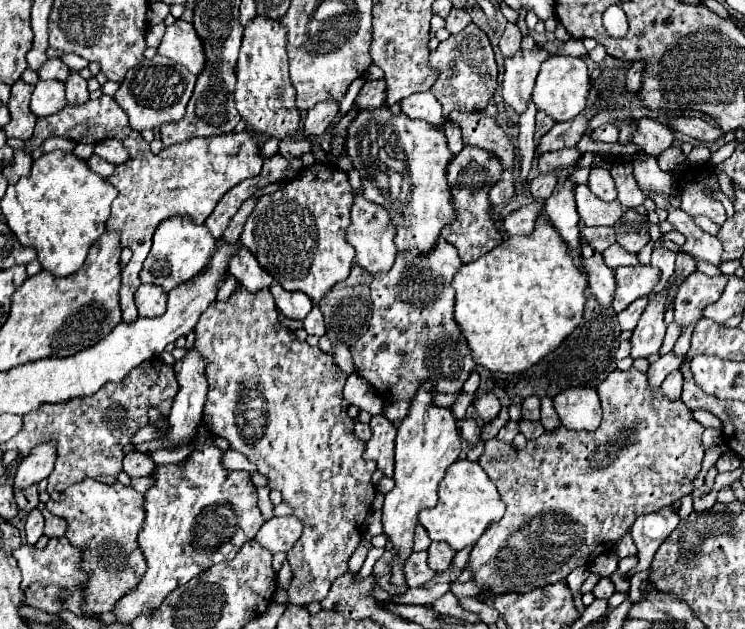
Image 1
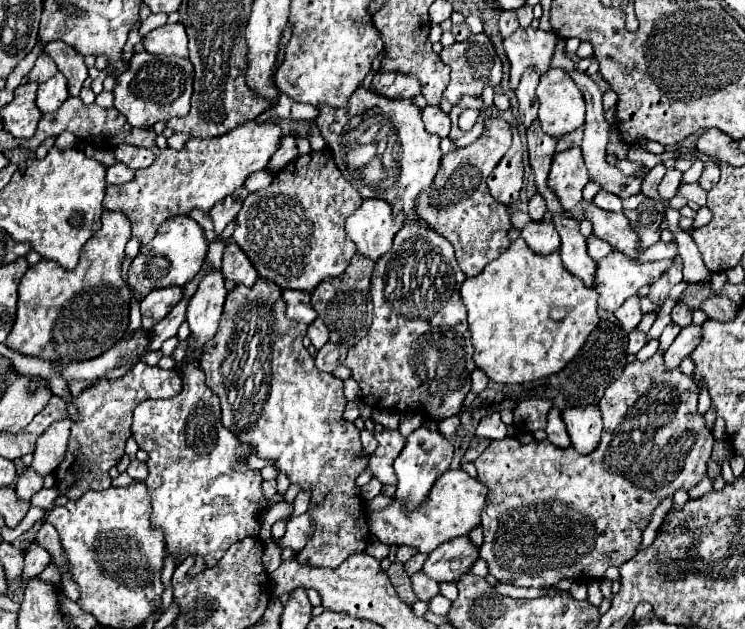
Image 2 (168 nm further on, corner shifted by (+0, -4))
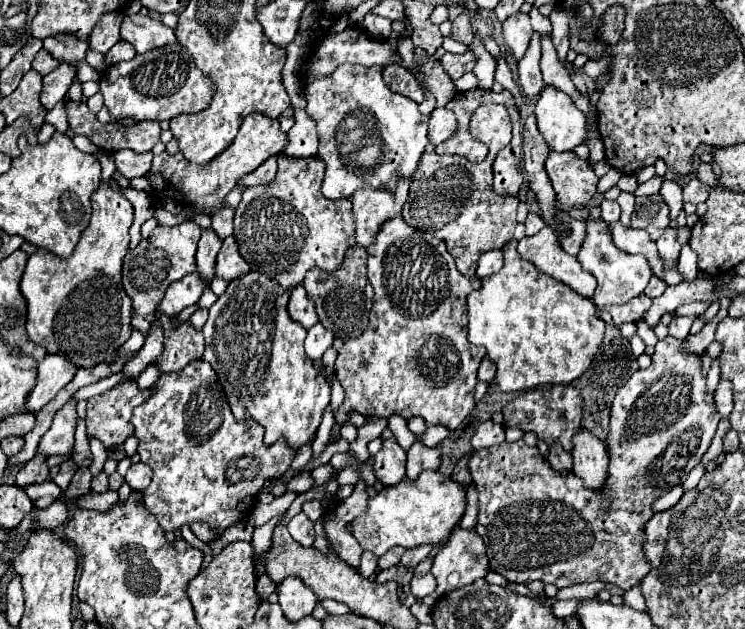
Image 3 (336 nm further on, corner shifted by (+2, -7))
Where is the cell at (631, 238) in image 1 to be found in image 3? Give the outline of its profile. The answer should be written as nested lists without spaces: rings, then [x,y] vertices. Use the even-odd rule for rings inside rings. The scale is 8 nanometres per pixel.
[[[636,197],[636,207],[632,213],[632,227],[648,231],[650,239],[656,241],[666,225],[670,223],[668,219],[668,205],[664,203],[662,197]]]

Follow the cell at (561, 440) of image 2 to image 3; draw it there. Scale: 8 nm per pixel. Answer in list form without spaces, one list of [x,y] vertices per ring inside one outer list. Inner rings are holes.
[[[558,443],[552,445],[552,449],[548,453],[548,461],[556,471],[562,471],[562,469],[570,471],[570,467],[572,467],[572,455]]]

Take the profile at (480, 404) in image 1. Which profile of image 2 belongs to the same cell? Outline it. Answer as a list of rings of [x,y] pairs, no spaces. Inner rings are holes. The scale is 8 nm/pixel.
[[[494,412],[494,414],[486,416],[486,418],[482,418],[478,428],[476,428],[476,436],[488,438],[488,440],[502,440],[502,438],[506,438],[506,424],[500,420],[500,414]]]

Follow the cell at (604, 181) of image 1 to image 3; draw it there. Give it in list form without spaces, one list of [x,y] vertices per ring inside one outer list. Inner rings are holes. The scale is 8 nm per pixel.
[[[602,201],[600,203],[600,209],[602,209],[602,219],[606,223],[612,223],[612,221],[618,221],[620,219],[620,205],[616,201]]]

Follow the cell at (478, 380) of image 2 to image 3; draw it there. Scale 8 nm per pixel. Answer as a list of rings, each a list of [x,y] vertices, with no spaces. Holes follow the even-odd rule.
[[[482,359],[480,369],[478,369],[478,379],[480,379],[482,383],[486,383],[486,385],[488,385],[488,383],[494,379],[494,375],[496,375],[496,365],[492,365],[490,361]]]

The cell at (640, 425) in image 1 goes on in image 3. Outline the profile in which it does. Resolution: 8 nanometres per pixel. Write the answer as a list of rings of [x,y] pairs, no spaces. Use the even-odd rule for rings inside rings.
[[[666,337],[656,343],[652,365],[638,369],[616,393],[610,409],[608,449],[608,477],[602,489],[588,489],[574,471],[554,471],[540,455],[538,447],[528,447],[524,439],[516,443],[500,443],[496,447],[480,449],[470,455],[468,467],[478,485],[478,525],[476,531],[484,539],[490,569],[514,583],[542,581],[558,589],[586,581],[606,581],[620,589],[634,587],[644,573],[648,561],[642,551],[642,527],[654,515],[652,503],[680,485],[688,473],[700,465],[718,427],[718,411],[712,395],[706,393],[706,379],[700,371],[698,355],[684,353],[682,341]]]

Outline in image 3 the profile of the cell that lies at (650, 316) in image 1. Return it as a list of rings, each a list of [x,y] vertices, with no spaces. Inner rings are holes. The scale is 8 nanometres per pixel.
[[[668,227],[664,231],[664,235],[656,241],[660,257],[664,261],[664,269],[672,269],[678,265],[678,257],[680,257],[680,243],[676,241],[676,229]]]

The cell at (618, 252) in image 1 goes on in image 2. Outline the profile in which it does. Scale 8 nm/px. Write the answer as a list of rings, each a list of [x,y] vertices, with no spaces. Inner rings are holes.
[[[590,234],[588,238],[586,238],[586,244],[588,244],[588,254],[590,254],[590,258],[594,258],[594,260],[600,260],[600,258],[604,258],[604,256],[608,256],[610,252],[612,252],[612,246],[610,244],[606,244],[606,242],[602,242],[598,236],[594,236],[594,234]]]

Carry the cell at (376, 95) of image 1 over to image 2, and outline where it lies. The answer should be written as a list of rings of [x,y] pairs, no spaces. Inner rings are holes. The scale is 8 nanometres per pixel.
[[[376,72],[372,80],[372,88],[392,100],[404,100],[404,98],[414,98],[416,94],[422,92],[422,84],[418,78],[408,76],[408,74],[398,74],[398,72]]]

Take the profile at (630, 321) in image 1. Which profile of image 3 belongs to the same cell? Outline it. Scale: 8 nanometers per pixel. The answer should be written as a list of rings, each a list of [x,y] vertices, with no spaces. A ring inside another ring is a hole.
[[[638,295],[634,297],[632,301],[628,301],[626,305],[620,305],[620,307],[612,307],[610,309],[610,315],[612,315],[612,321],[614,325],[624,325],[624,323],[632,323],[632,321],[638,321],[650,307],[652,299],[648,295]]]

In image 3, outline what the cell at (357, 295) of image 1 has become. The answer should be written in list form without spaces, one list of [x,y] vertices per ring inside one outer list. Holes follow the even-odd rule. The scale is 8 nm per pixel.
[[[354,245],[352,249],[348,249],[348,255],[344,257],[344,261],[336,273],[320,273],[320,269],[312,269],[312,273],[308,273],[308,277],[304,277],[304,289],[316,305],[320,323],[328,331],[332,331],[336,337],[340,337],[342,341],[362,335],[362,331],[368,325],[374,291],[372,291],[372,285],[366,275],[366,259],[368,259],[366,249],[360,245]]]

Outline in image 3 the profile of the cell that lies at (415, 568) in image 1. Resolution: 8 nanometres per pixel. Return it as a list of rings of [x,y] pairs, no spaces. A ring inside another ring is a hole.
[[[422,545],[420,549],[408,549],[406,553],[404,553],[404,557],[402,557],[402,565],[406,567],[406,569],[414,569],[418,563],[422,563],[428,555],[430,555],[430,551],[432,549],[428,549],[426,545]]]

